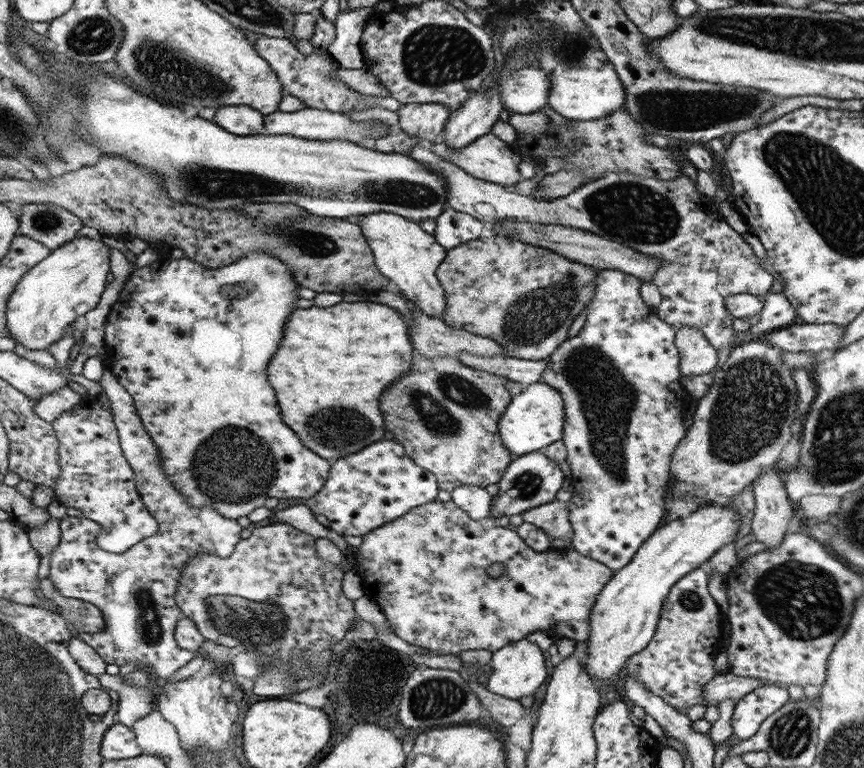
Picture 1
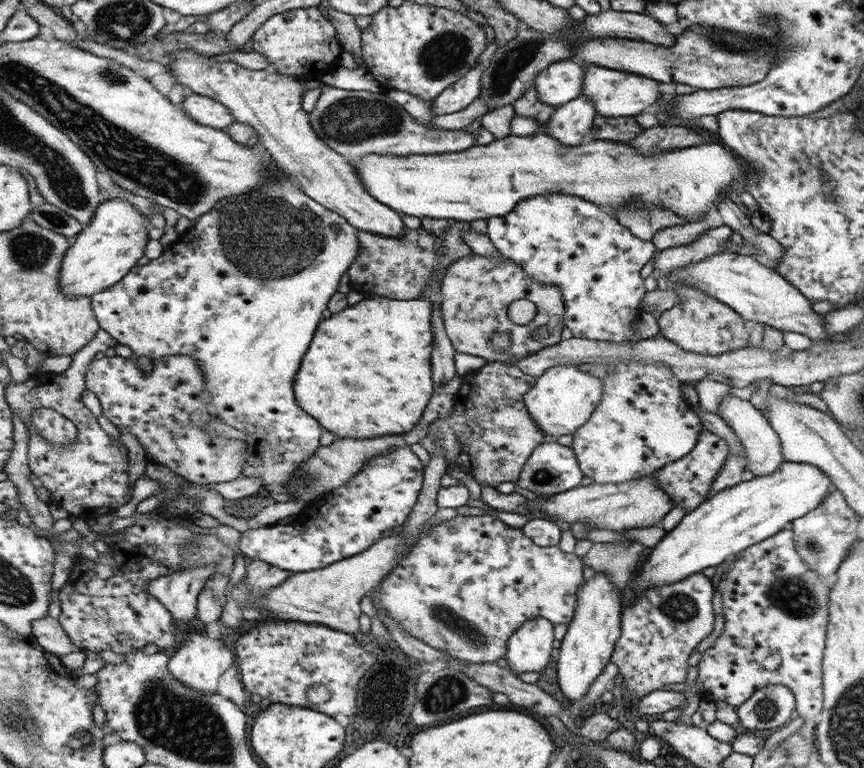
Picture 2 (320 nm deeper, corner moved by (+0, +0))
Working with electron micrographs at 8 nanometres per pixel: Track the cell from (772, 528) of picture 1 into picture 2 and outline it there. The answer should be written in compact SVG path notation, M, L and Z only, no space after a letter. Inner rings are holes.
M728 394L720 401L717 414L733 429L741 441L747 454L746 469L756 477L772 474L785 462L785 457L780 452L780 437L777 432L774 432L769 420L764 418L764 414L756 409L750 401Z

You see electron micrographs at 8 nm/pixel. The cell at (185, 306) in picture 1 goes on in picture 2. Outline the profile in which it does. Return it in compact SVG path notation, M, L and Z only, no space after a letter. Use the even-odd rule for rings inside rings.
M280 176L278 180L274 180L274 184L272 184L272 182L268 182L268 184L264 184L264 186L260 187L260 190L254 190L254 192L250 192L250 194L244 194L242 196L226 196L226 198L220 200L216 205L214 205L214 210L212 212L206 213L198 218L198 220L193 223L192 228L185 233L180 234L179 240L173 245L166 247L158 258L150 260L143 266L134 267L133 270L129 272L129 275L125 276L121 282L114 284L113 287L102 290L102 292L93 294L91 297L93 312L97 315L97 320L100 322L101 330L105 330L108 334L110 334L117 344L128 346L128 348L134 352L134 357L136 358L148 356L148 358L151 358L154 362L154 360L161 359L166 355L192 355L199 362L199 367L205 374L205 383L207 384L207 403L209 404L209 411L211 412L211 415L215 418L215 420L233 426L234 428L242 430L246 433L246 437L242 440L242 444L246 444L247 459L245 460L245 466L243 466L242 476L262 478L262 488L268 490L272 497L286 499L290 496L290 492L287 492L287 488L290 487L289 482L296 477L303 479L303 476L299 474L301 464L305 463L305 460L309 459L318 450L318 448L321 447L320 434L322 434L323 428L323 426L318 424L318 419L315 419L314 416L308 414L298 404L295 390L292 390L292 388L294 388L294 376L296 376L296 370L300 368L300 360L302 360L302 356L306 354L306 350L308 350L308 346L310 346L310 342L312 342L312 336L314 336L314 332L316 332L316 328L318 328L318 322L320 322L320 318L322 318L322 312L326 310L326 304L330 302L332 294L336 292L336 288L338 288L338 284L340 284L342 274L344 274L346 270L349 270L351 264L353 264L355 260L357 260L357 256L359 256L361 246L358 245L360 245L360 242L358 242L358 229L353 228L345 217L333 212L332 209L325 208L324 205L320 205L317 201L314 201L308 194L303 193L300 190L300 187L297 186L292 179L286 178L286 176Z

